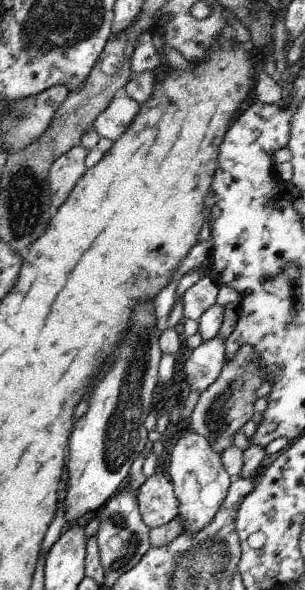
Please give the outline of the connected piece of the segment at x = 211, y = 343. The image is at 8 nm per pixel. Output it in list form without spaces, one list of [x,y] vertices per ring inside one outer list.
[[[216,336],[193,349],[183,367],[191,391],[197,391],[199,395],[217,381],[226,362],[225,339]]]

